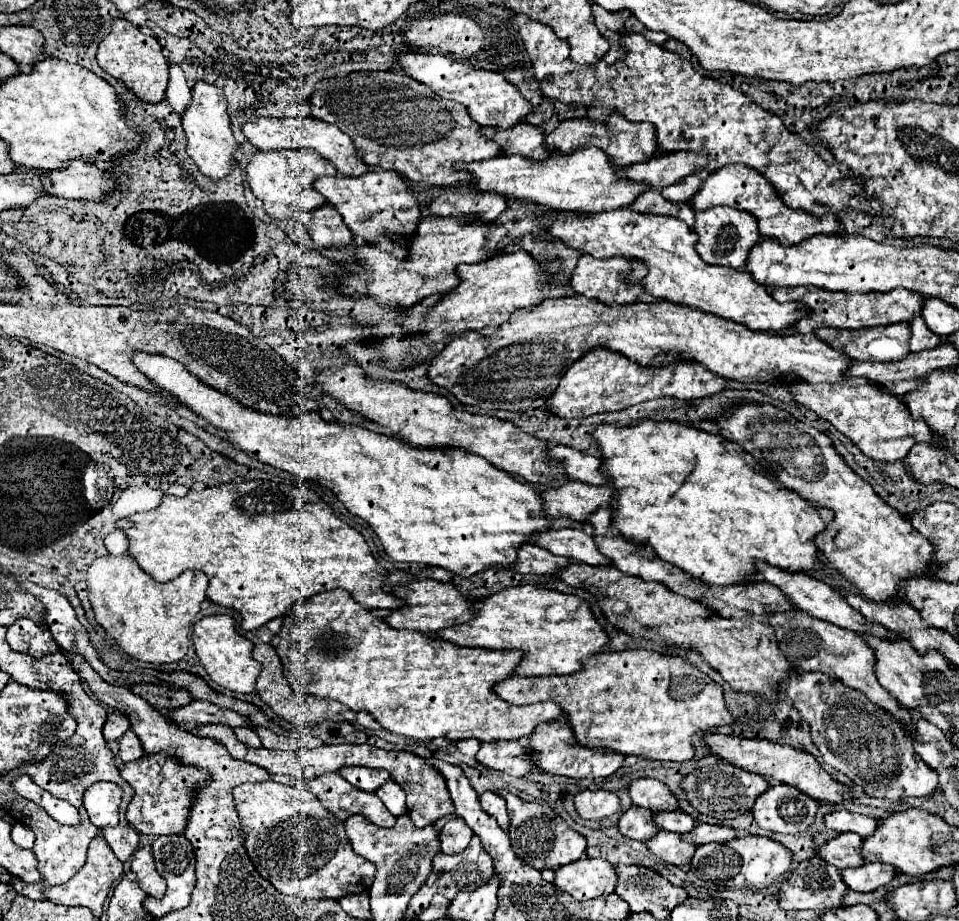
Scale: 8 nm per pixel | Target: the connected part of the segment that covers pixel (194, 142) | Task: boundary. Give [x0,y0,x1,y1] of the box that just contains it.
[182,83,238,181]

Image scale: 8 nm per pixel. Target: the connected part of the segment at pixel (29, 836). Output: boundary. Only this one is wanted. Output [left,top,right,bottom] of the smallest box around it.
[12,823,34,849]

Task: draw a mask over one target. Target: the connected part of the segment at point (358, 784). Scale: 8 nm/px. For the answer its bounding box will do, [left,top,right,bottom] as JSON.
[338,767,390,791]

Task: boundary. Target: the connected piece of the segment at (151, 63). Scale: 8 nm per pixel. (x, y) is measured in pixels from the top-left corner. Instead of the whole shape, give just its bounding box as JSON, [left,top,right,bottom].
[98,19,168,103]

